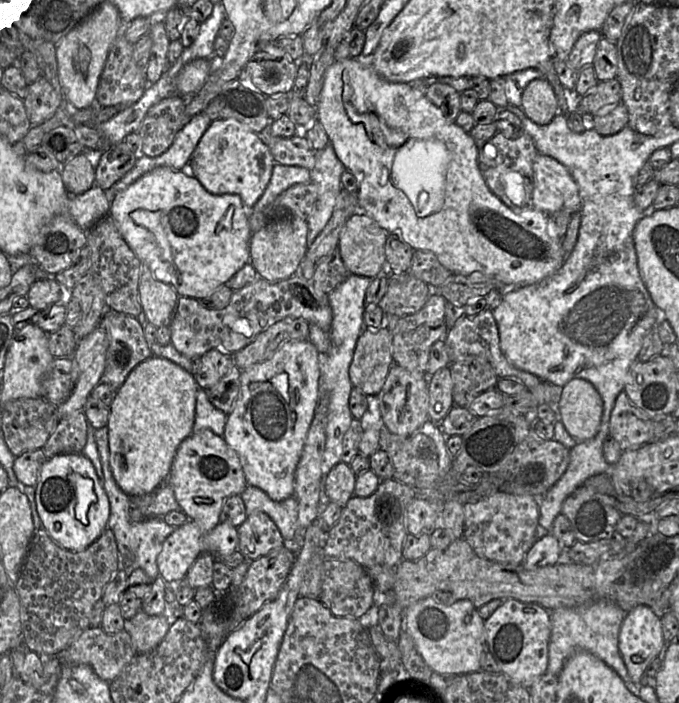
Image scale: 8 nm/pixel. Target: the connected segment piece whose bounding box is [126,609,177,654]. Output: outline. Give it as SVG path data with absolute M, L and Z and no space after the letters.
M139 609L132 619L126 620L126 630L137 653L144 654L154 650L176 620L177 617L165 615L151 616Z

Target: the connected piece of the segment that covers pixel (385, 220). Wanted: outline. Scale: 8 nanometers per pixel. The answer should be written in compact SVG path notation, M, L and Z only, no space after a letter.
M371 57L365 61L356 58L336 60L328 69L324 78L319 101L316 105L316 118L323 126L330 144L347 171L350 171L358 183L358 203L360 210L370 216L389 235L395 235L414 250L431 251L438 261L453 275L483 274L504 283L508 289L537 284L552 276L563 264L562 239L552 238L548 231L549 215L533 206L514 212L506 206L487 186L479 169L479 147L469 133L455 121L447 120L442 112L425 95L415 91L409 83L394 83L381 78L371 65Z

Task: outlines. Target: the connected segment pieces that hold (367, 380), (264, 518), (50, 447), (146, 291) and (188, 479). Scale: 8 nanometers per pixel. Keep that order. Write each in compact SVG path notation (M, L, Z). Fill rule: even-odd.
M385 326L364 328L355 347L349 367L354 388L368 397L375 397L382 388L392 359L392 333Z
M254 512L239 527L238 550L246 560L256 560L286 545L271 517L264 512Z
M83 411L61 418L41 448L47 459L59 454L82 453L88 436L88 420Z
M141 264L138 291L142 311L148 322L156 327L169 327L180 298L174 288L156 280L150 269Z
M210 429L192 433L180 444L165 483L173 489L175 498L188 520L195 521L203 532L210 532L220 523L220 513L225 500L232 495L241 495L248 486L239 456L223 436L218 436Z

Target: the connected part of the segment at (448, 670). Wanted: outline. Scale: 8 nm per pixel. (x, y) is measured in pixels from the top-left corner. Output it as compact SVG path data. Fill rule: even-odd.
M437 592L434 596L418 600L415 603L411 604L404 611L404 629L411 635L418 652L421 654L424 661L432 669L433 672L443 674L443 675L465 675L465 674L477 672L481 670L481 659L483 653L486 650L486 636L484 630L485 620L480 616L478 608L476 608L474 604L468 599L457 600L452 605L446 605L440 602L440 601L447 601L447 599L449 599L450 596L451 594L447 592Z

